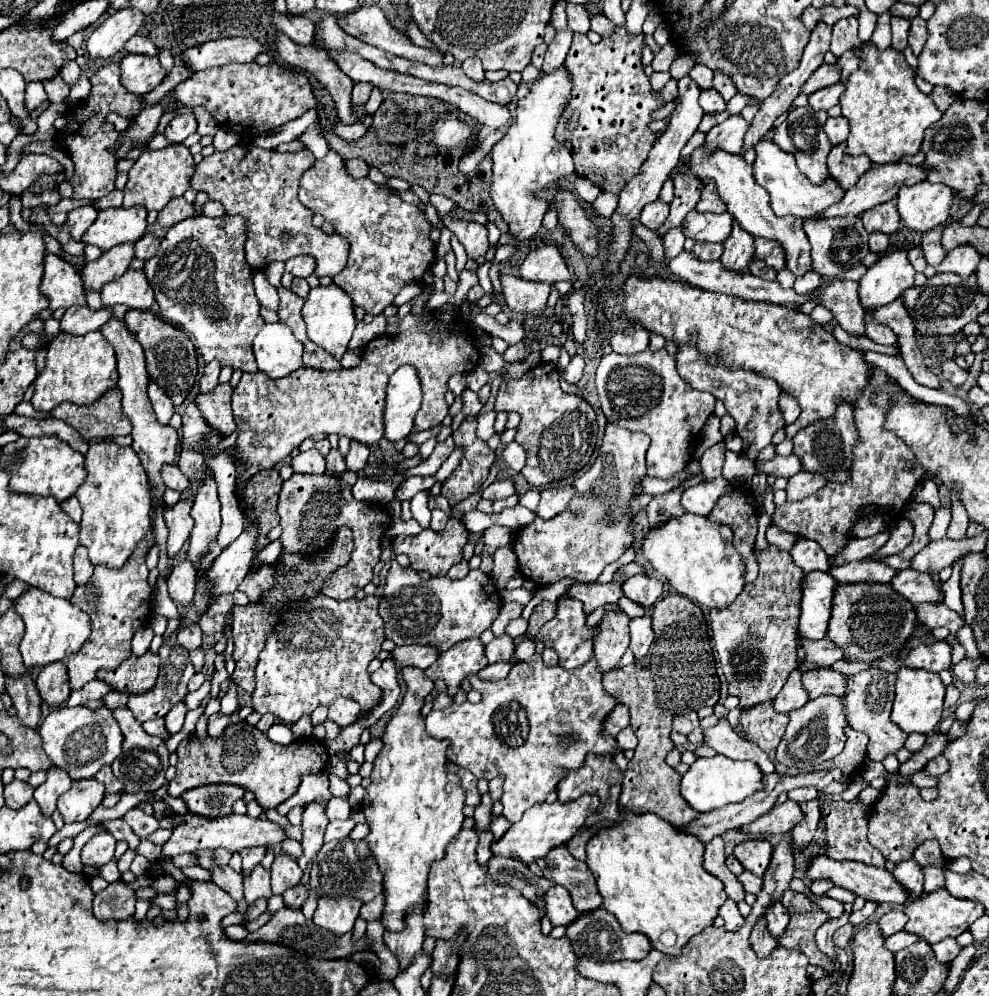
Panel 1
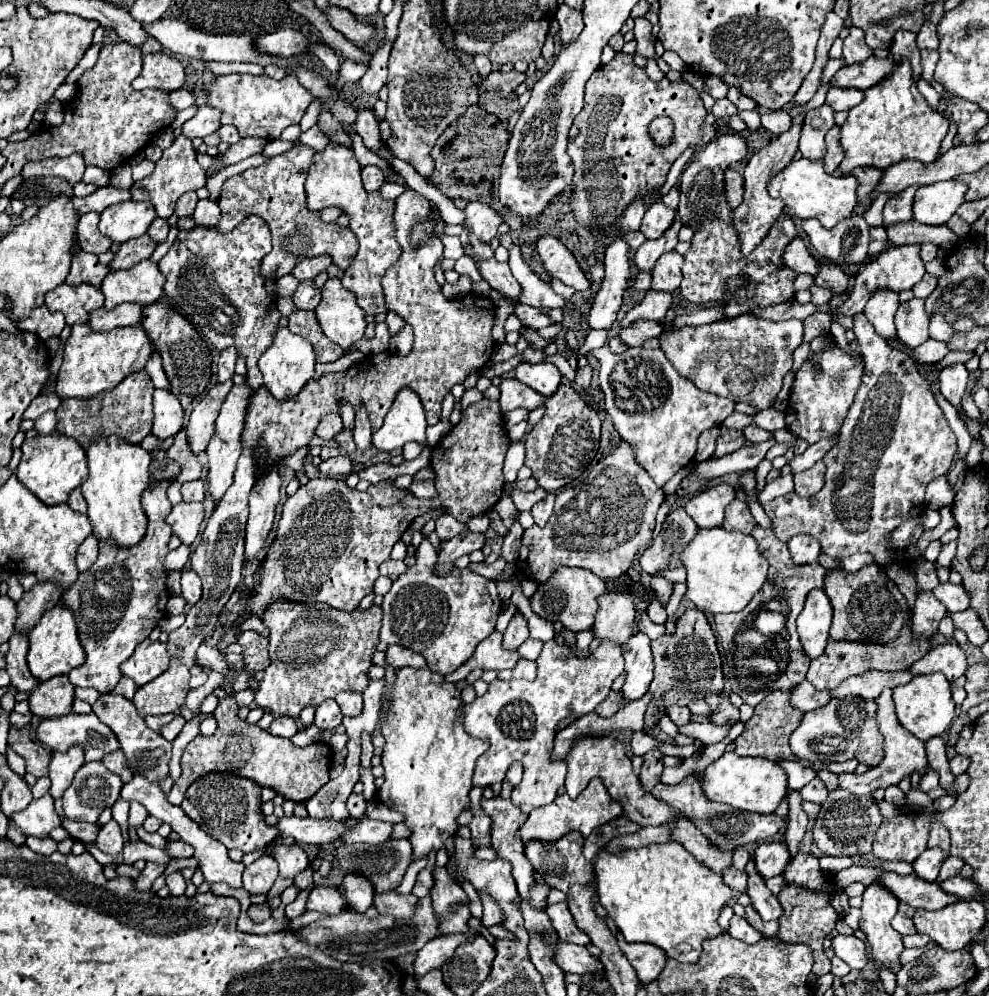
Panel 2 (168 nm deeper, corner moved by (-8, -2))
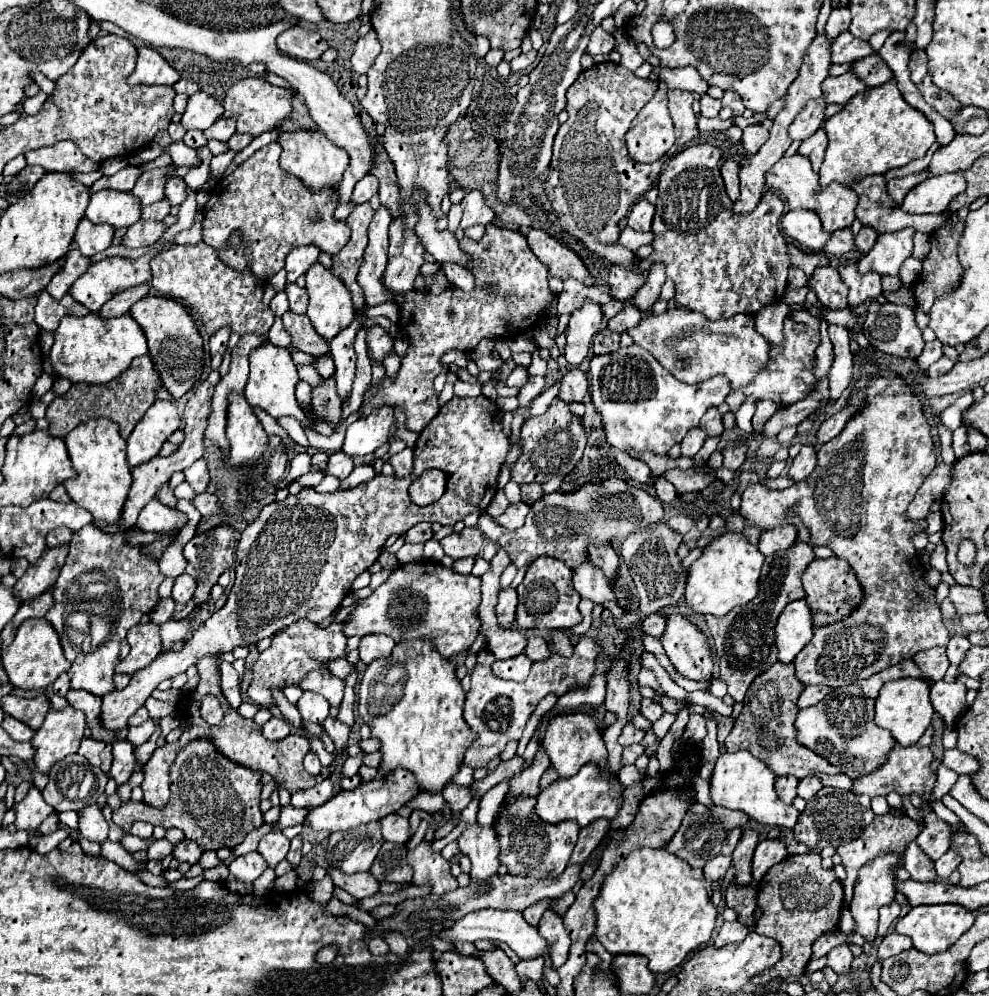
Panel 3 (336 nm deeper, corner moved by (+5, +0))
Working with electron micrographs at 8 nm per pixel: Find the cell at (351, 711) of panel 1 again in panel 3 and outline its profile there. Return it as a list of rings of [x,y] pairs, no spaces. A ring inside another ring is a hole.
[[[313,672],[313,674],[309,674],[309,676],[301,682],[301,688],[325,696],[325,700],[327,700],[331,706],[339,706],[341,700],[343,700],[345,680],[341,680],[341,678],[333,676],[333,674]]]

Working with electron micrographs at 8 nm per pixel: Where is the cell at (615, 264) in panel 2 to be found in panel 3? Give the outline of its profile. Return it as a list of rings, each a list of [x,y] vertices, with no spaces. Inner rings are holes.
[[[585,300],[583,306],[571,314],[565,344],[565,358],[571,366],[581,364],[589,356],[591,340],[595,332],[601,330],[601,322],[603,322],[603,308],[601,304],[591,300]]]

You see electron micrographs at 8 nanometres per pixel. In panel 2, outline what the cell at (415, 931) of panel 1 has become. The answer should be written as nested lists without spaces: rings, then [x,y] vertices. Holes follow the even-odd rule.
[[[396,890],[374,892],[374,906],[380,914],[392,914],[396,918],[410,918],[418,898],[414,894],[398,894]]]

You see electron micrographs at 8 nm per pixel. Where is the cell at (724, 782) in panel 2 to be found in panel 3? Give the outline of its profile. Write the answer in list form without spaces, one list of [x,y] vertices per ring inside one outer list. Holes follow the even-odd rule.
[[[745,750],[735,754],[725,752],[715,762],[715,768],[709,780],[709,794],[715,804],[731,808],[731,810],[743,810],[751,820],[759,824],[791,830],[797,822],[799,812],[793,806],[789,808],[785,802],[779,800],[773,784],[775,784],[773,772],[761,760],[757,760],[751,752],[745,752]]]

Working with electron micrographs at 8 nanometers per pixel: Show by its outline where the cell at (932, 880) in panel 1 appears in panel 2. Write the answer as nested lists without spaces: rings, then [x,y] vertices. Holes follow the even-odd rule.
[[[948,856],[948,858],[946,858],[946,862],[942,864],[942,870],[940,870],[938,882],[946,880],[946,878],[952,878],[952,876],[958,876],[964,864],[966,864],[966,862],[964,862],[962,858],[958,858],[958,856]]]

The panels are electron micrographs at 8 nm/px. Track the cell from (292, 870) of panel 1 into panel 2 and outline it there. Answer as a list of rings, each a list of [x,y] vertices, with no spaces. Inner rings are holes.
[[[272,842],[266,848],[266,854],[276,858],[278,866],[280,866],[280,876],[284,876],[284,878],[294,878],[308,866],[308,856],[298,844],[286,846],[286,844]]]

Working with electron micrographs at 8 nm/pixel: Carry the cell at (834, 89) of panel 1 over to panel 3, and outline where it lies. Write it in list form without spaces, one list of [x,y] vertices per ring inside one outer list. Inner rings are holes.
[[[845,72],[841,76],[825,78],[821,88],[823,88],[823,98],[827,104],[831,104],[831,102],[847,104],[851,96],[867,90],[867,86],[855,74],[849,74],[849,72]]]

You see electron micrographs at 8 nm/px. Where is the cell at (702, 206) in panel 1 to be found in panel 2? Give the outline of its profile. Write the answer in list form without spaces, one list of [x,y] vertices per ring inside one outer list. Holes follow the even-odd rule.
[[[732,168],[726,170],[726,196],[728,196],[730,208],[740,206],[742,194],[744,194],[744,178],[742,178],[742,174],[732,170]]]

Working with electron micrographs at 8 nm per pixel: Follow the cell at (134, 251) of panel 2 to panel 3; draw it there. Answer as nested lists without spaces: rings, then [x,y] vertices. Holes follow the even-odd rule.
[[[139,220],[133,226],[129,226],[129,230],[125,232],[121,246],[125,248],[141,248],[141,246],[151,246],[155,244],[161,234],[167,228],[163,226],[163,222],[153,222],[153,220]]]

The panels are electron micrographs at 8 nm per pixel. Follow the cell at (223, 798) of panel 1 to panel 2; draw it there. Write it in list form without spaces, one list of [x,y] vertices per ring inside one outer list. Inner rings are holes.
[[[212,772],[204,774],[194,784],[188,786],[182,810],[190,816],[208,836],[222,842],[228,850],[238,848],[242,852],[264,850],[272,840],[278,838],[278,830],[264,822],[262,814],[262,800],[260,800],[262,786],[254,780],[246,780],[238,774],[224,774]]]

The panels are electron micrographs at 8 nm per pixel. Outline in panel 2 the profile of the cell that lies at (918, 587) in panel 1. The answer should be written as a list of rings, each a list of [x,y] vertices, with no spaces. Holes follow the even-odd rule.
[[[950,582],[938,584],[934,588],[934,594],[948,608],[948,612],[952,612],[952,614],[954,612],[964,612],[964,610],[970,608],[970,596],[964,590],[964,586],[954,586]]]

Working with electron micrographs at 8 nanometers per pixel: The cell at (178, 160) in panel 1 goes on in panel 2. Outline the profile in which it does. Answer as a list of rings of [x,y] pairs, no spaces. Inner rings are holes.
[[[178,136],[176,142],[164,150],[162,158],[156,162],[156,170],[144,178],[142,182],[136,182],[132,186],[132,198],[134,200],[150,200],[158,212],[160,218],[168,218],[174,214],[174,206],[176,200],[190,190],[198,190],[206,184],[206,174],[200,168],[200,164],[196,162],[196,150],[192,148],[192,140],[186,136]]]

